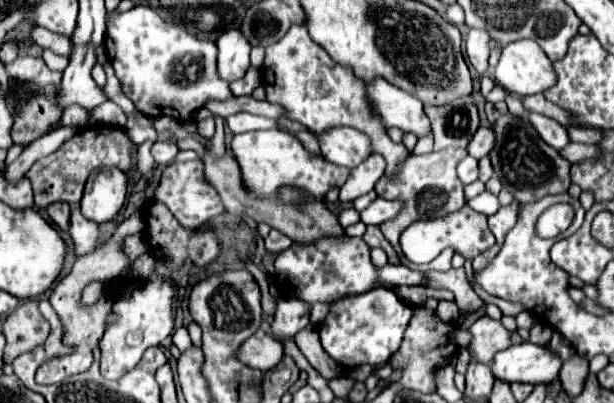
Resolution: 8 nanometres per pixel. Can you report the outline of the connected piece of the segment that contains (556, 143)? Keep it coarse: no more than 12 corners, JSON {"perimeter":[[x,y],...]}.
{"perimeter":[[541,114],[529,122],[557,152],[571,142],[565,126]]}

